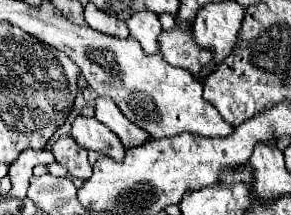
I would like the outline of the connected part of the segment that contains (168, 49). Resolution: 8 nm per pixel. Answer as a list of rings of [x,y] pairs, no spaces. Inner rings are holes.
[[[180,22],[172,30],[162,32],[158,36],[158,46],[160,46],[162,58],[170,66],[186,68],[194,76],[200,76],[202,68],[214,60],[214,52],[208,48],[202,48],[194,40],[190,22]]]

